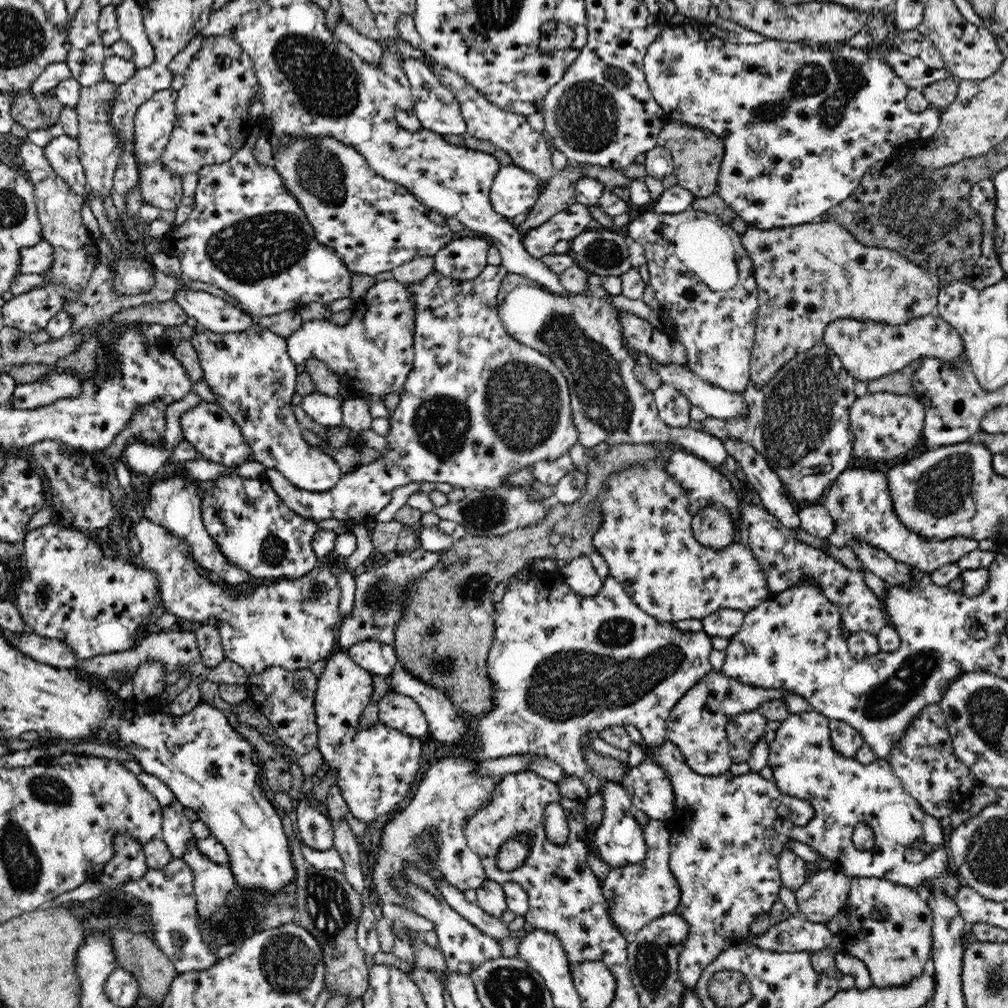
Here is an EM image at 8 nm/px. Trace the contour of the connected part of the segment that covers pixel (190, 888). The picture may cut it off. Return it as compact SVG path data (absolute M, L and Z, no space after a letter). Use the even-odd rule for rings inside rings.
M172 859L163 869L148 869L140 880L125 884L124 893L135 896L148 909L150 936L173 962L179 973L206 970L219 957L209 949L199 929L196 908L194 873L184 859Z

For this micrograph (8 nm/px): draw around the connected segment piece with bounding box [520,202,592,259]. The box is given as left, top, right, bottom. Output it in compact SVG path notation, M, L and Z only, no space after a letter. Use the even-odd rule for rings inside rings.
M577 202L555 214L544 224L528 230L520 236L522 246L536 259L552 253L558 241L571 241L582 231L588 230L592 215L586 208L586 205Z

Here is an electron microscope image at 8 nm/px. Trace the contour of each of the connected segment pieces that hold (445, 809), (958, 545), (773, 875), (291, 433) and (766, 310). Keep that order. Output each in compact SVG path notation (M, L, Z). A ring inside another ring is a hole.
M452 756L432 761L424 778L420 779L420 784L416 787L416 794L412 796L412 802L408 804L406 810L401 813L402 815L396 815L394 818L390 816L391 821L386 824L379 847L381 853L375 861L373 879L374 886L384 902L407 908L406 899L400 897L400 893L390 885L392 884L390 876L404 870L402 865L404 860L414 862L422 872L428 873L430 870L430 867L424 863L424 859L416 853L416 847L414 847L414 838L418 834L422 834L426 828L433 828L437 834L439 855L435 860L437 860L437 868L441 870L441 874L447 878L448 882L451 882L458 890L465 891L479 889L487 879L480 855L467 845L464 831L462 831L464 820L470 818L480 806L488 803L492 798L492 790L496 788L494 779L476 777L472 773L476 764L477 761Z
M860 465L843 470L831 481L821 502L828 509L835 525L832 534L823 539L824 545L828 547L851 549L860 542L929 576L940 567L958 563L962 556L979 548L979 543L971 538L924 538L912 531L912 528L906 527L894 510L887 473L875 466Z
M668 740L653 752L653 756L665 768L676 790L675 813L667 821L668 830L671 831L669 865L680 887L680 900L674 913L688 923L688 936L682 942L678 970L685 986L695 987L702 971L725 951L726 942L749 932L752 920L758 914L769 912L772 904L779 899L779 862L766 849L764 831L772 827L778 818L804 826L810 822L814 811L810 803L781 794L776 783L760 773L750 771L740 776L730 771L718 776L698 774L686 766L680 749Z
M258 324L252 325L241 333L220 334L208 330L200 331L191 338L200 364L204 370L203 379L209 382L213 393L225 411L236 421L244 438L252 449L254 461L258 461L267 469L276 469L290 483L302 490L319 493L334 488L343 475L340 466L330 455L314 449L302 439L298 422L291 411L292 396L296 386L298 365L291 361L286 348L286 339Z
M822 218L810 224L772 230L750 226L741 235L741 241L752 257L752 274L759 290L749 376L758 386L764 386L785 362L822 343L826 326L835 320L848 318L899 325L936 313L939 294L936 273L920 268L896 251L862 245L838 223Z

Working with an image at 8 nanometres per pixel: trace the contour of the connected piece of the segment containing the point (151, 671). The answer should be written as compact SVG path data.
M146 662L133 676L133 697L136 701L146 701L159 696L164 688L165 674L162 664Z

